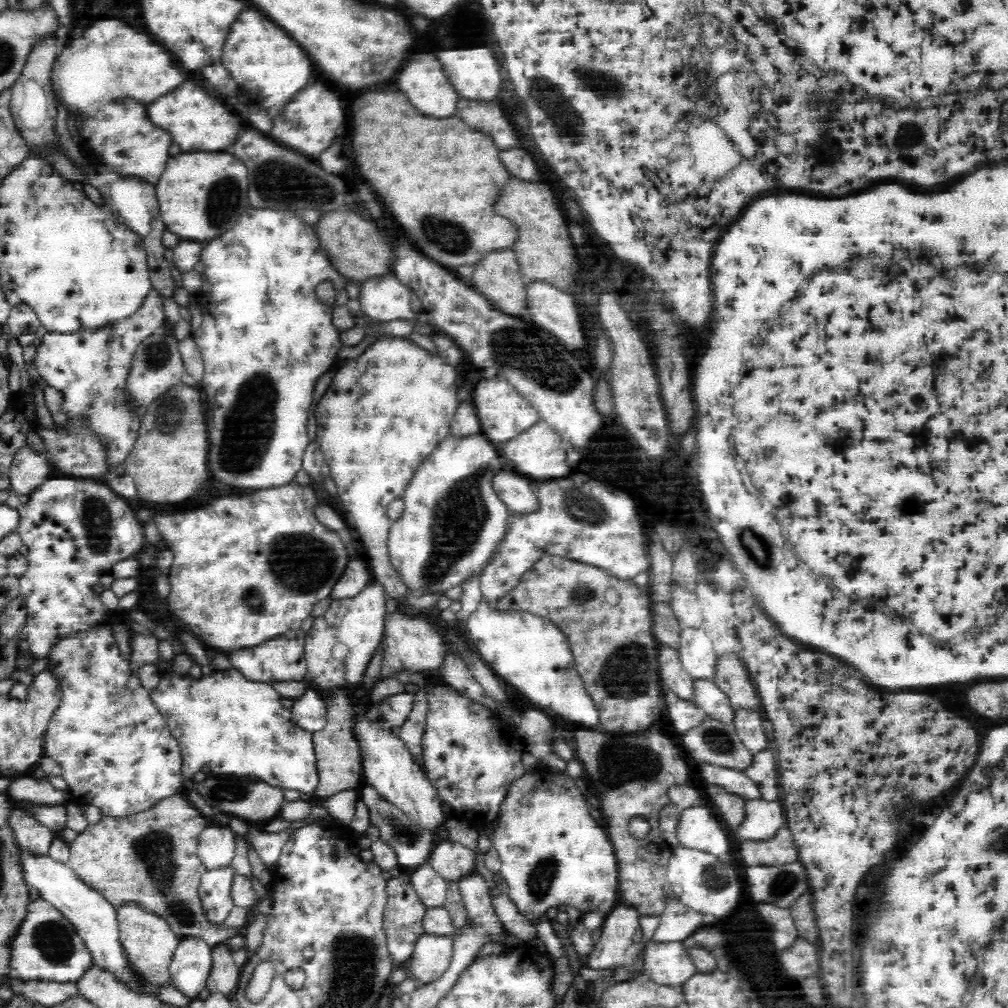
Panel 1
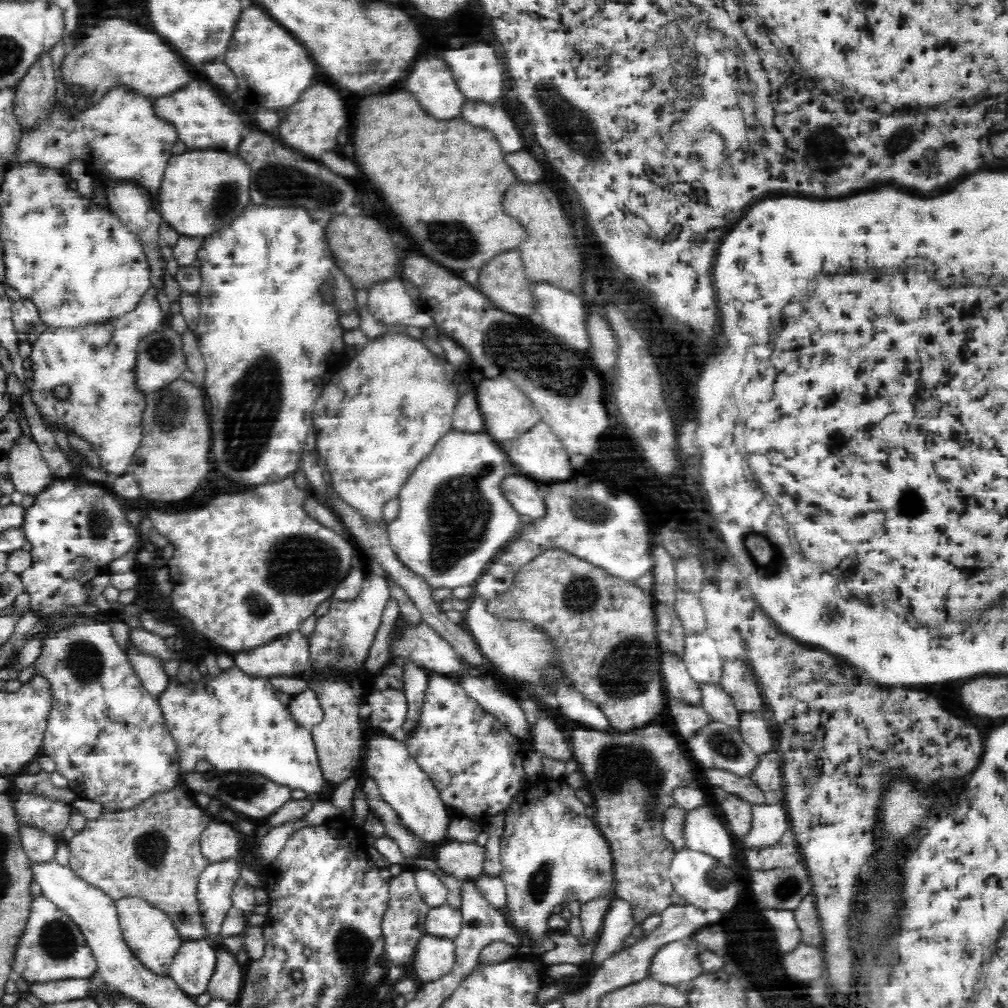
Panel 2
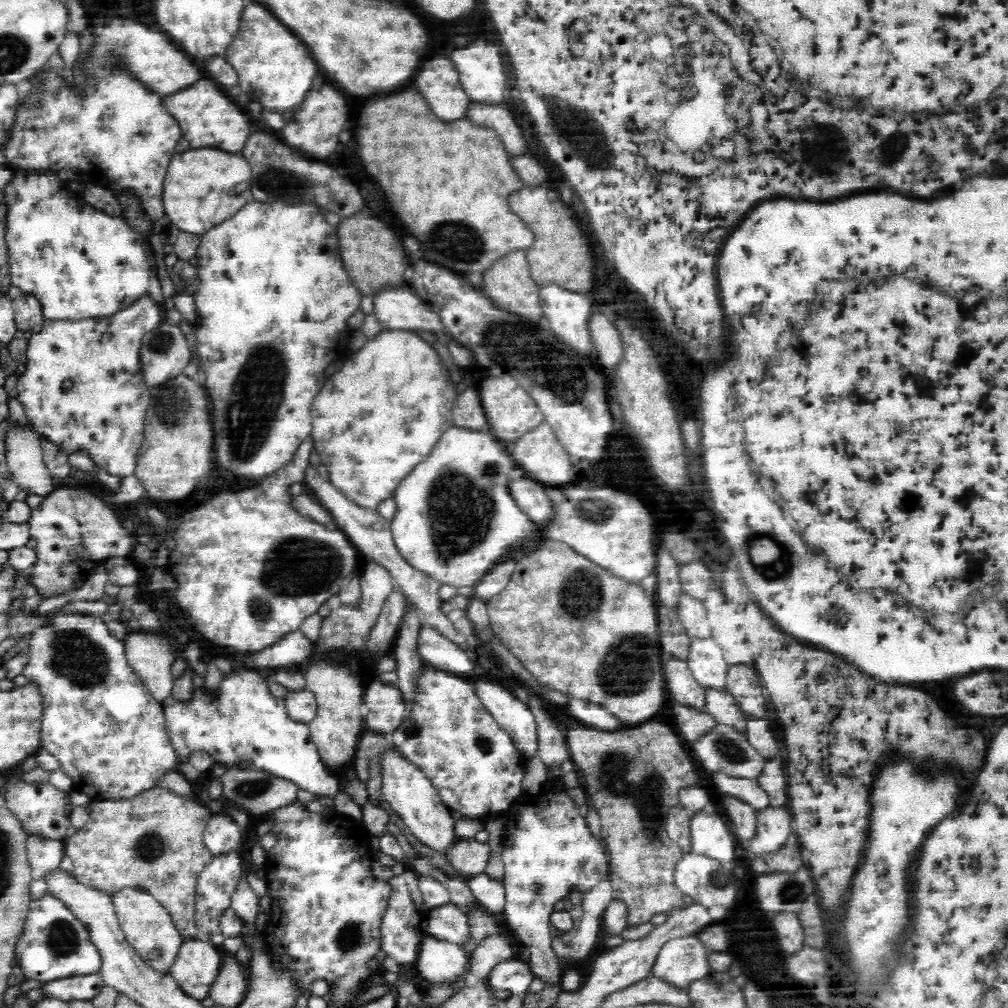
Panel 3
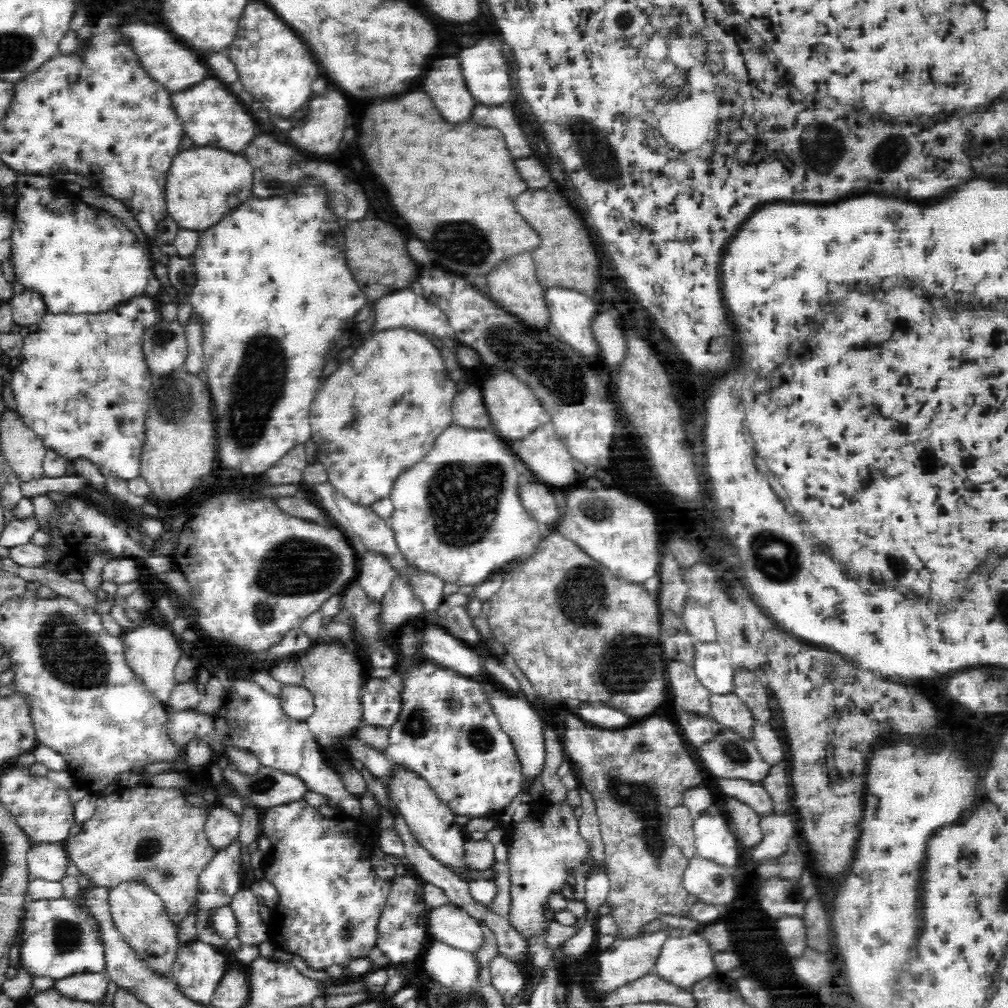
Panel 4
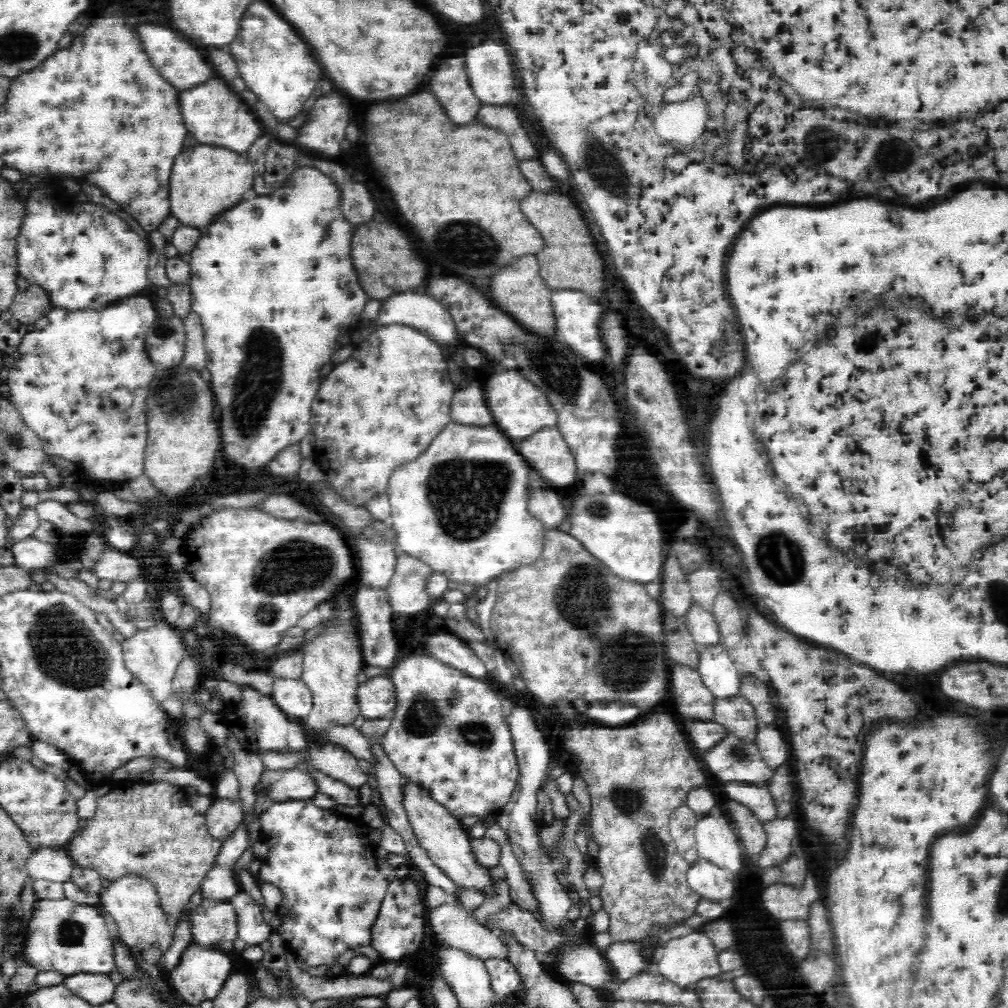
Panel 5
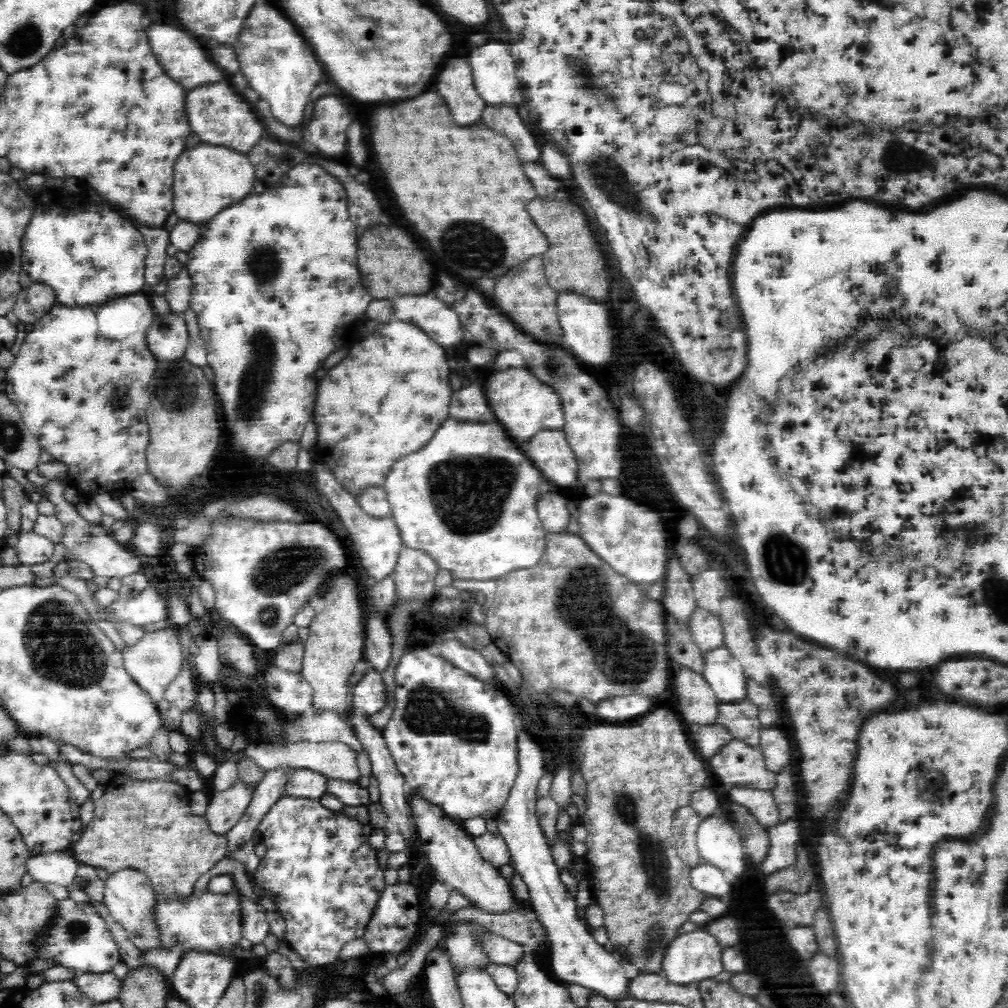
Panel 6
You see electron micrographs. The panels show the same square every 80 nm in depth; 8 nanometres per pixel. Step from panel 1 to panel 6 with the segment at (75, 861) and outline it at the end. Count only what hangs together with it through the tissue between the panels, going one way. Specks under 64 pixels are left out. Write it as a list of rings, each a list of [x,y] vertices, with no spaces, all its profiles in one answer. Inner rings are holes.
[[[122,773],[114,774],[106,784],[104,795],[93,801],[94,816],[90,824],[83,827],[82,838],[72,844],[70,852],[80,864],[102,868],[108,873],[123,868],[139,870],[148,876],[155,893],[160,895],[188,896],[193,892],[198,877],[228,855],[228,837],[212,832],[205,818],[192,814],[189,805],[191,794],[186,787],[170,778],[140,780]]]

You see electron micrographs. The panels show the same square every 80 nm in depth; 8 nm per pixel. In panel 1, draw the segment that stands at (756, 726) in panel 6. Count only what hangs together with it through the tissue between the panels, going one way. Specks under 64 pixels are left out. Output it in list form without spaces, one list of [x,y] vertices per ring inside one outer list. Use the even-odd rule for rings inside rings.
[[[712,679],[692,680],[692,702],[708,716],[723,723],[732,723],[734,709],[728,697],[715,685]]]

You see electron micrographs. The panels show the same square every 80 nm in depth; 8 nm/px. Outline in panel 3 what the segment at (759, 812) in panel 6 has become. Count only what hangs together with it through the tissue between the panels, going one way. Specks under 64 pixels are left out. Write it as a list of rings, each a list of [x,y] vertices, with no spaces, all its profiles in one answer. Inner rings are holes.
[[[724,772],[712,774],[712,782],[716,784],[718,792],[738,797],[740,801],[754,807],[756,810],[769,806],[766,791],[760,788],[758,781],[752,778],[734,778]]]

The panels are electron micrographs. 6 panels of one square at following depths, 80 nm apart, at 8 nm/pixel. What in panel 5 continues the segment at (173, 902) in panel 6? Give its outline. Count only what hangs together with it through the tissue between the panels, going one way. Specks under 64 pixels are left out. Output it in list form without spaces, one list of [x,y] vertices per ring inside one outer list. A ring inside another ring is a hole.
[[[202,897],[201,903],[186,908],[177,917],[168,917],[169,925],[176,929],[176,924],[187,922],[191,932],[191,943],[210,948],[219,948],[224,940],[232,942],[238,938],[238,919],[231,901]]]

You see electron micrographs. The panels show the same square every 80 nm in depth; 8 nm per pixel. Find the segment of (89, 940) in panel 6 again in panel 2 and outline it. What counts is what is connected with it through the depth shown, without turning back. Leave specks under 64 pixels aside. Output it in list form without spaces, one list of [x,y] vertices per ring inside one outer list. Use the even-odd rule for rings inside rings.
[[[44,895],[32,899],[27,923],[25,924],[22,936],[16,944],[14,958],[12,962],[11,975],[15,979],[24,979],[22,986],[30,983],[56,982],[60,980],[84,980],[90,979],[96,973],[95,956],[92,955],[91,948],[84,942],[83,933],[51,900]]]

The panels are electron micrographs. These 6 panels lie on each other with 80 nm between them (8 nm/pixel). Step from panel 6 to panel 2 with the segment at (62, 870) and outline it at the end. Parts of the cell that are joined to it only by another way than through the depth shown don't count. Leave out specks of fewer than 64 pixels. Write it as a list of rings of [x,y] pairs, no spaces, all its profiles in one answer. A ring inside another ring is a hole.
[[[19,822],[20,844],[31,862],[46,862],[54,859],[56,835],[49,835],[39,828]]]

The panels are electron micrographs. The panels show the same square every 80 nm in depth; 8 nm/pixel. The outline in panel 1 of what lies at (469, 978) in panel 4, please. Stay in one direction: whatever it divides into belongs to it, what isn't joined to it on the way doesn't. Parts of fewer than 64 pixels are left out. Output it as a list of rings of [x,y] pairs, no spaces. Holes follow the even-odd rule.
[[[424,934],[415,942],[408,975],[416,980],[418,985],[430,984],[444,974],[452,955],[452,939]]]

